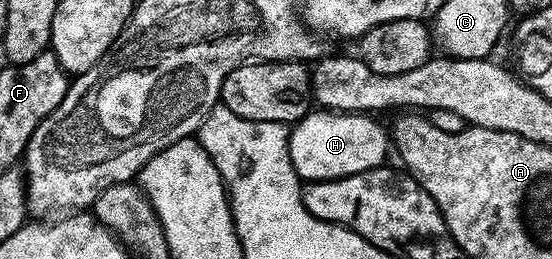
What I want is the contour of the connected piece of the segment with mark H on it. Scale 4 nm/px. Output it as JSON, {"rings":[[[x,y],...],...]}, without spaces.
{"rings":[[[310,111],[292,126],[289,134],[289,154],[297,176],[302,182],[330,181],[347,175],[362,173],[368,169],[379,169],[386,164],[385,156],[391,153],[391,137],[372,116],[364,113],[340,111]]]}

